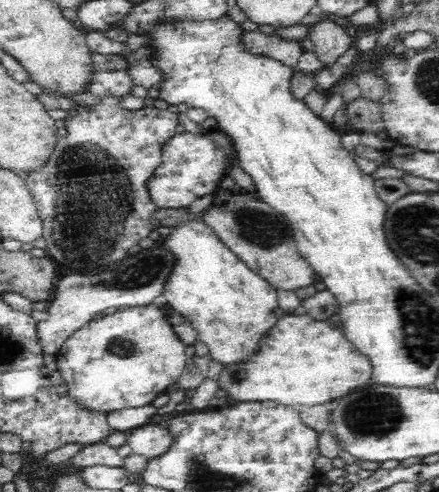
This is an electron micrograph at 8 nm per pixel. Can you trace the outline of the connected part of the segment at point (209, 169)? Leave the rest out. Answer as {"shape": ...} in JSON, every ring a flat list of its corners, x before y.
{"shape":[[220,129,205,134,183,132,171,137,162,148,160,165,147,183,147,192,158,208,188,208,193,201,215,193,230,169,234,156,231,139]]}

